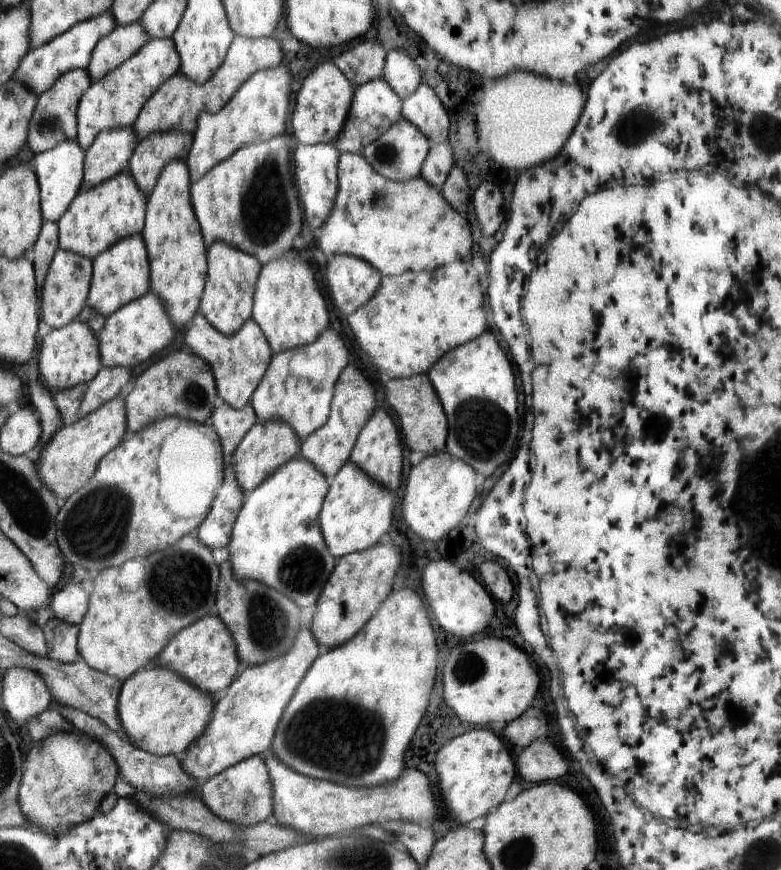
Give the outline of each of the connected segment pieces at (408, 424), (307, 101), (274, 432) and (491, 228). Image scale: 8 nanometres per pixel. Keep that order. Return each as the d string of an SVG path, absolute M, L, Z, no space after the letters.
M426 373L408 378L390 379L384 383L385 401L398 416L402 436L411 452L424 452L425 456L445 450L448 421L431 380Z
M324 62L312 70L302 82L302 90L296 94L296 105L292 112L293 140L295 143L313 145L316 143L334 143L347 120L348 111L355 93L353 84L338 70L332 62Z
M256 421L248 434L233 452L233 471L244 496L264 482L280 465L300 457L301 442L288 423L280 421Z
M482 182L474 192L471 201L476 210L476 218L486 236L496 234L502 226L502 192L492 182Z

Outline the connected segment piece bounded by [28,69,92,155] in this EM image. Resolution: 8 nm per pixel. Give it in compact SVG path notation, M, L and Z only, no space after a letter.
M74 69L64 73L55 85L39 96L36 116L32 117L28 133L28 146L35 155L54 149L59 142L77 140L77 117L81 96L91 85L87 70Z

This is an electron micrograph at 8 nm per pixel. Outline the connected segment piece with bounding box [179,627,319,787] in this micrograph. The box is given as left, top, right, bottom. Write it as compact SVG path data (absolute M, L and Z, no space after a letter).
M300 628L292 648L264 664L242 667L226 694L215 702L211 720L202 736L181 755L180 764L198 787L209 778L272 746L276 727L296 687L318 656L318 642L311 628Z

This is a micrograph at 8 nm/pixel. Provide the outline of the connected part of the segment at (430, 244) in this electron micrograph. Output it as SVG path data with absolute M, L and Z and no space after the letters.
M339 153L338 174L338 194L336 194L336 198L334 199L331 215L314 234L314 236L316 236L316 246L320 248L320 252L322 252L326 258L331 259L334 255L350 255L370 263L370 266L373 266L381 276L400 276L400 274L404 274L404 272L408 272L408 270L426 270L426 272L434 272L438 266L444 266L444 264L454 262L454 260L466 260L466 256L470 254L470 246L472 246L472 236L470 236L470 234L472 234L472 232L470 232L468 220L466 220L462 214L458 214L454 208L450 208L448 202L446 202L446 199L442 196L441 191L437 191L433 186L430 186L422 177L418 176L407 181L393 181L389 178L384 178L384 176L378 174L370 164L368 164L366 157L360 153Z

